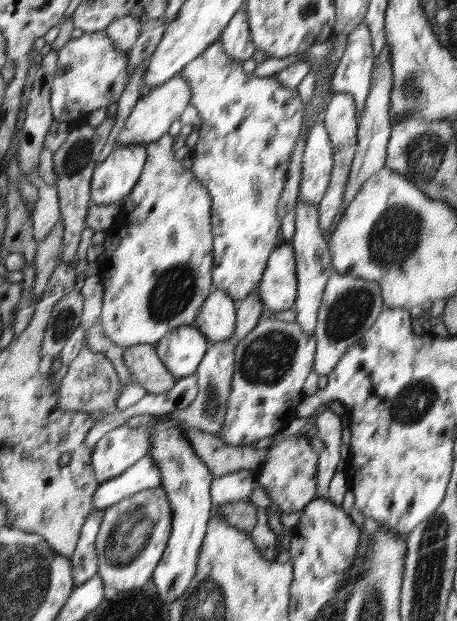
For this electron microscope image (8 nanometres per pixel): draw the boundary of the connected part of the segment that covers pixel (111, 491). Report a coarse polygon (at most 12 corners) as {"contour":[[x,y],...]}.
{"contour":[[146,456],[124,474],[99,483],[94,511],[161,487],[160,469]]}

